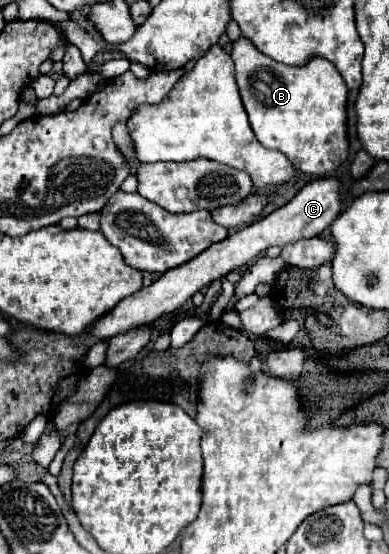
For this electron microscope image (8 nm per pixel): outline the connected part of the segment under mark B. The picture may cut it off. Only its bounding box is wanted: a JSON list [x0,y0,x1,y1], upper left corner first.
[231,36,347,176]

